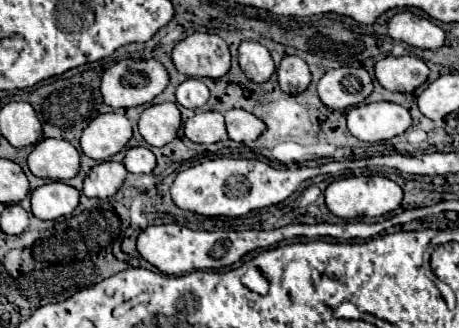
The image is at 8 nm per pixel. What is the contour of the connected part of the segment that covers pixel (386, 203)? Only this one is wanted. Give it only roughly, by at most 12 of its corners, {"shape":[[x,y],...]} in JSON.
{"shape":[[347,177],[325,189],[341,219],[381,217],[403,201],[387,177]]}

